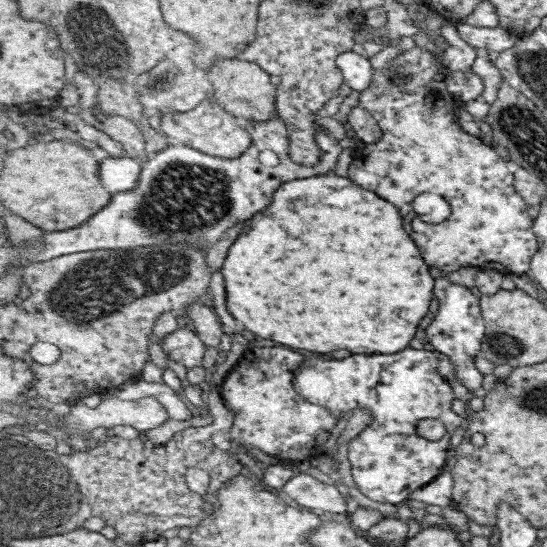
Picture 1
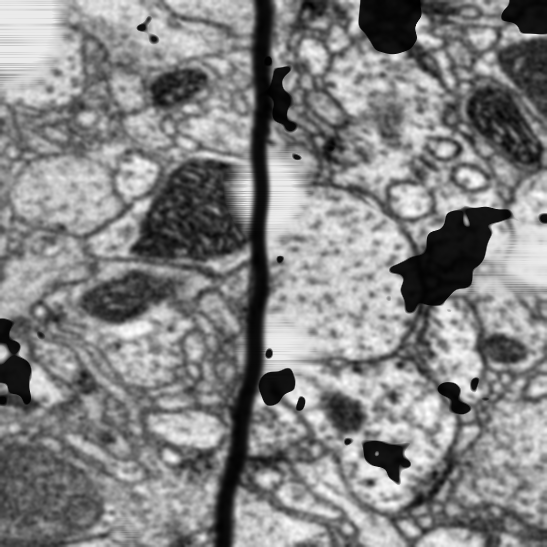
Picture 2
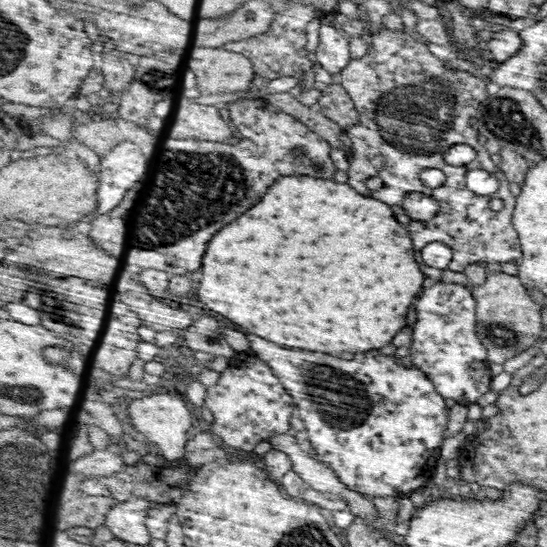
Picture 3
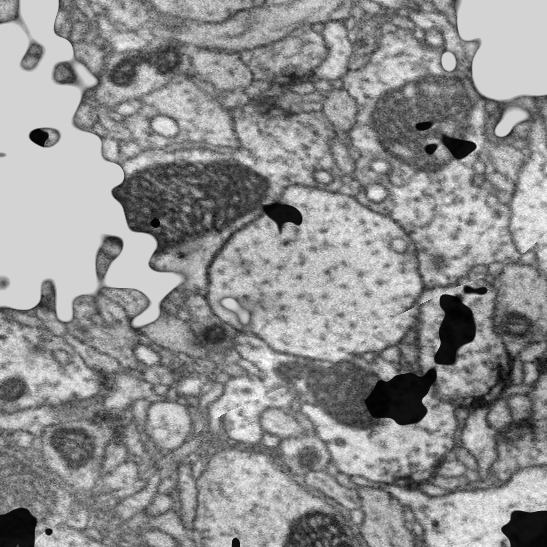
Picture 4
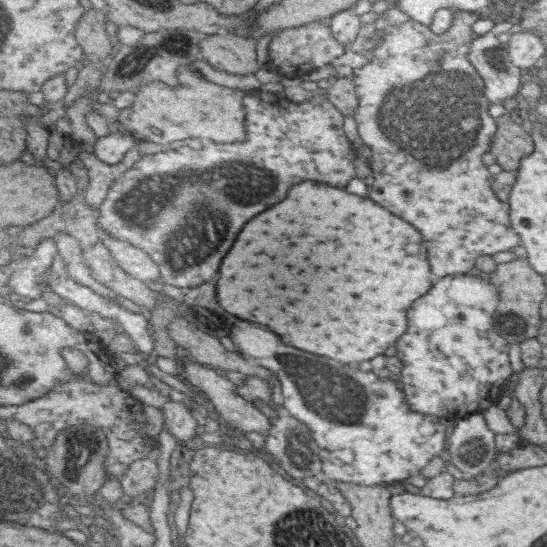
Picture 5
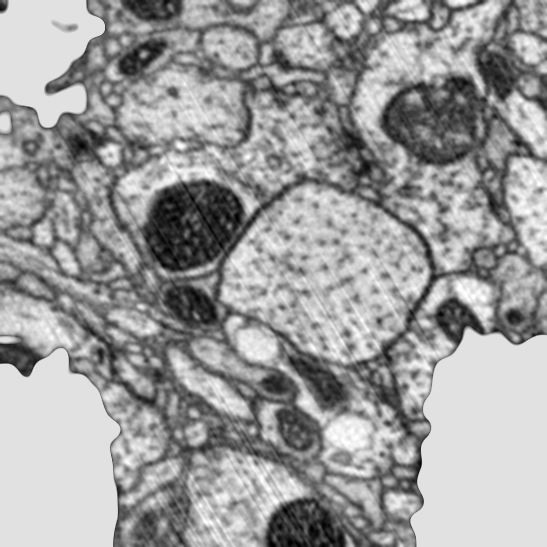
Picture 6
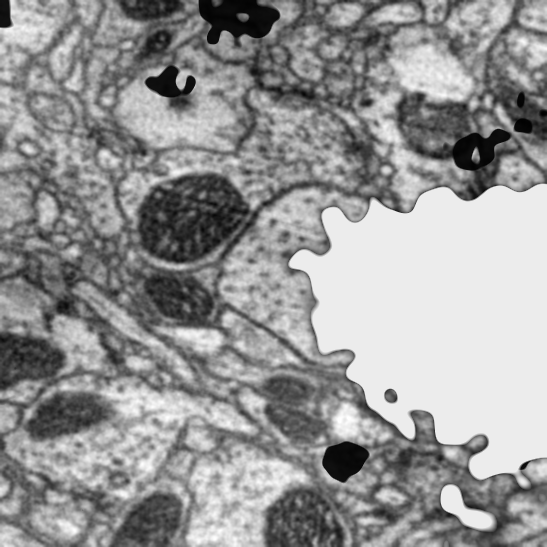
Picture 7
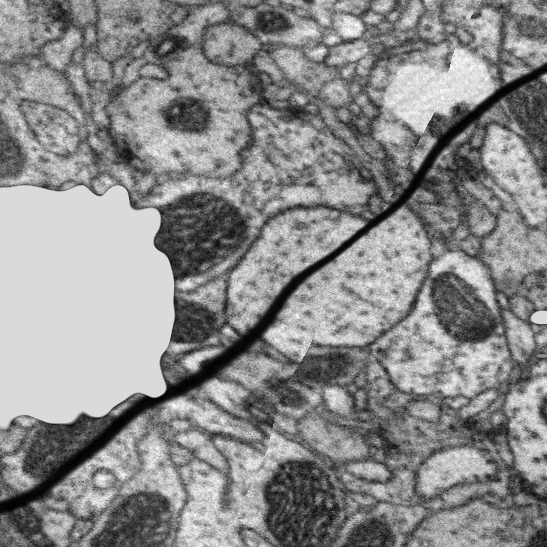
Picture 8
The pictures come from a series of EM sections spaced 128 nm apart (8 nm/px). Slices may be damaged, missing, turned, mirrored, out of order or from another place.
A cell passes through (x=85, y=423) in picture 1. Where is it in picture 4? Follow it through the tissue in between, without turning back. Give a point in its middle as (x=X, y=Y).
(x=169, y=424)

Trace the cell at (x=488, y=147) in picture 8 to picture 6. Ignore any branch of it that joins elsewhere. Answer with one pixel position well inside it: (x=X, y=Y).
(x=534, y=196)

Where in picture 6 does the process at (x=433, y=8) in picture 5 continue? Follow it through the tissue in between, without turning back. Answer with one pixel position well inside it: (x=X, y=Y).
(x=417, y=6)

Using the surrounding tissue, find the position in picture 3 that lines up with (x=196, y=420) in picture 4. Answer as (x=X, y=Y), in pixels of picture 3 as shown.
(x=194, y=412)

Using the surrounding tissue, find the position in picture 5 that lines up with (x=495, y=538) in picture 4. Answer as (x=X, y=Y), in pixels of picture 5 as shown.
(x=487, y=543)

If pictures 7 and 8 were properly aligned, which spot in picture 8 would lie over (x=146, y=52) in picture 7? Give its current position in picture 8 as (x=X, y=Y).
(x=143, y=67)

